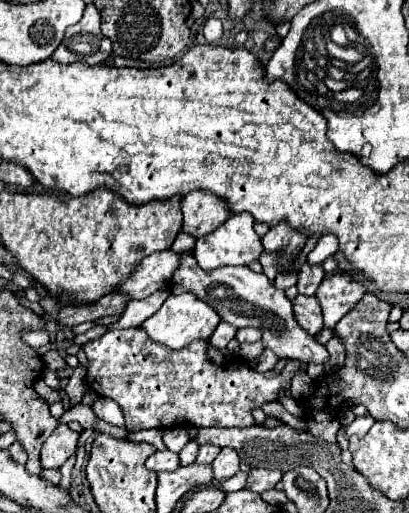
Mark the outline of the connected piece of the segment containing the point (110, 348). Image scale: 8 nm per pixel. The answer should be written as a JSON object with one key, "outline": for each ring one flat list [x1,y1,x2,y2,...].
{"outline":[[141,327,135,329,113,329,107,331,103,337,85,343,83,351,89,359,87,371,87,385,99,397,113,399,125,417,125,427,129,431,143,431,143,429,167,429,173,425,195,425,195,427,251,427,253,417,251,411,265,405,267,401,275,401,281,389,291,387,291,377,297,371,305,371,307,365,301,361,287,361,283,373,267,371,257,373,249,369,243,359,229,361,225,365,213,365,207,359,207,341,193,341,185,349,171,351,155,341,149,341,147,333]]}

